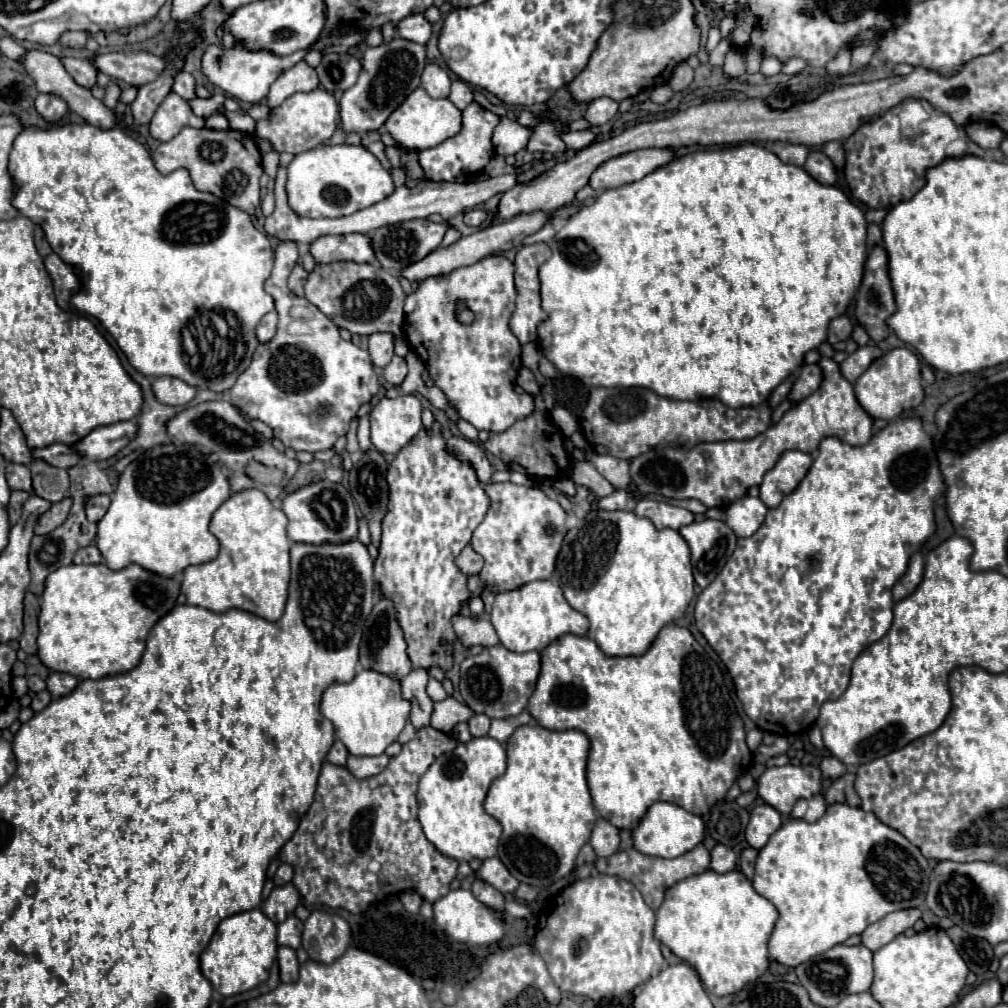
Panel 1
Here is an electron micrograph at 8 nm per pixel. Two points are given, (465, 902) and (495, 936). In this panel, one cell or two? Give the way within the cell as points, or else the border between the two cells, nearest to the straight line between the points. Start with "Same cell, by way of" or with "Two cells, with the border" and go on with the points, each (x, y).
Same cell, by way of (475, 925)

